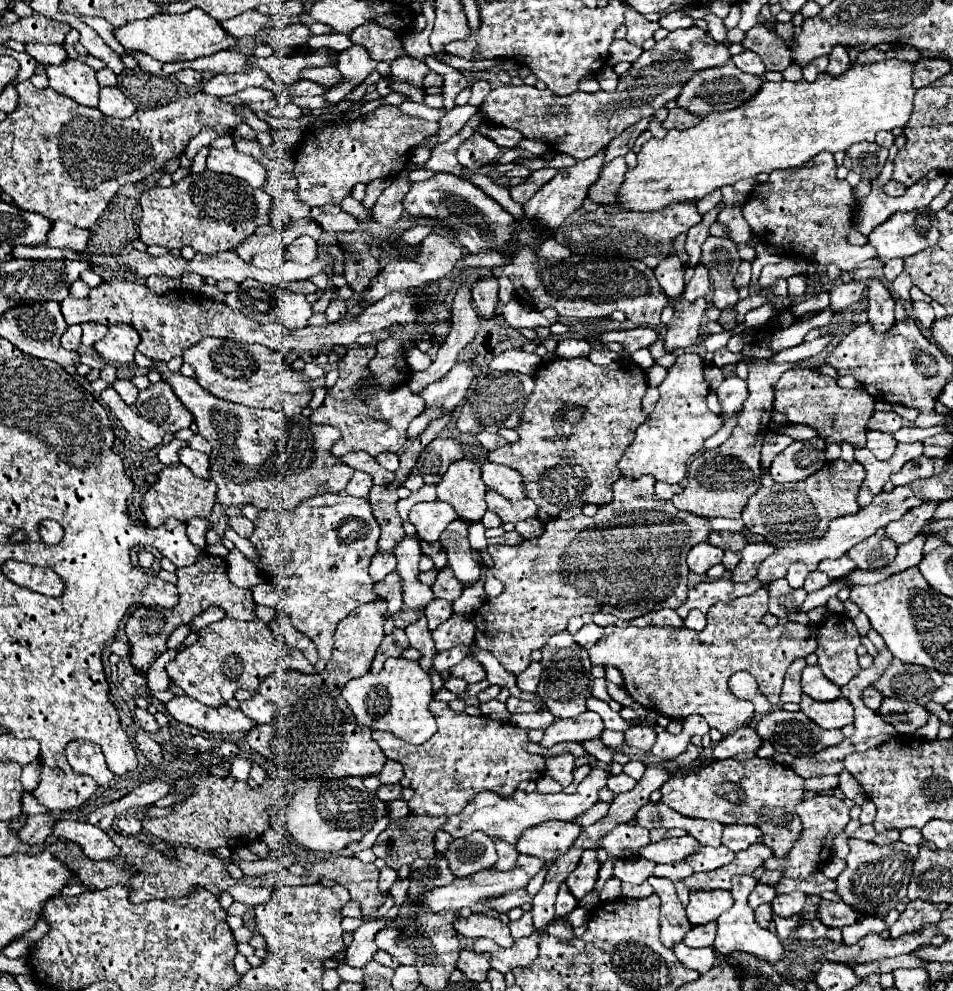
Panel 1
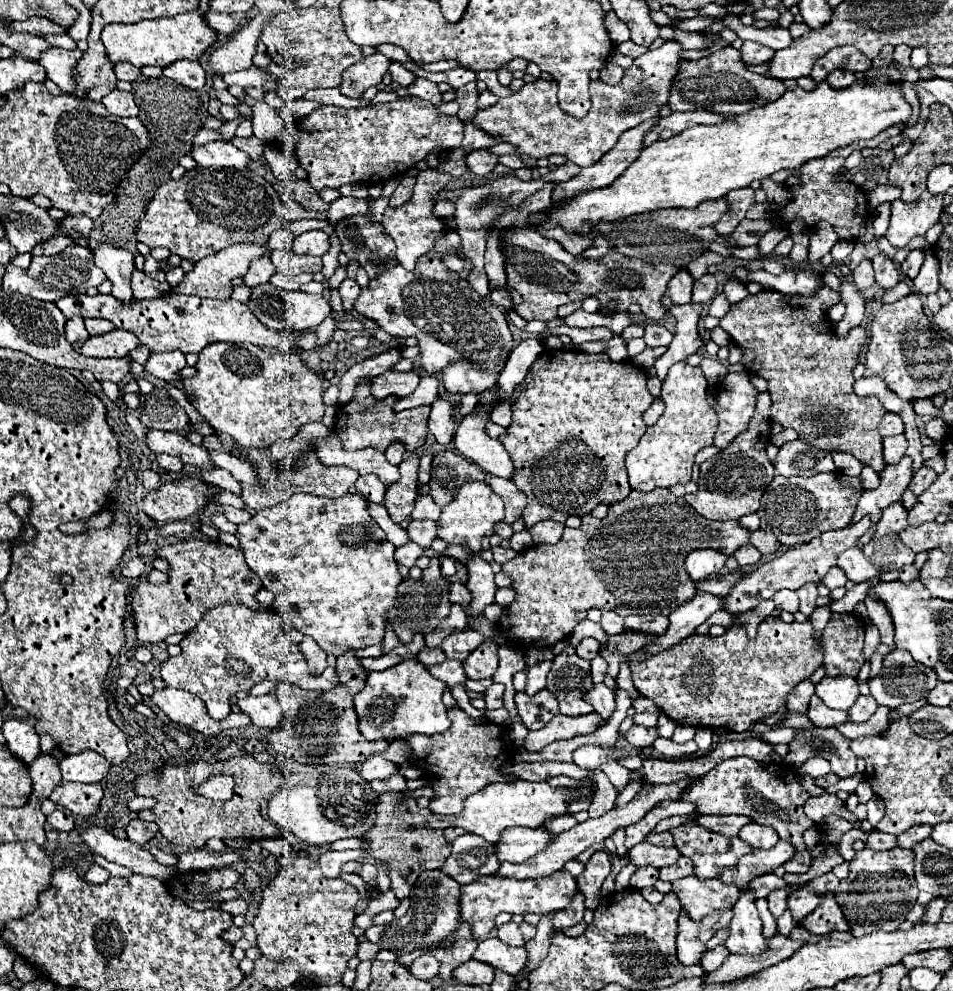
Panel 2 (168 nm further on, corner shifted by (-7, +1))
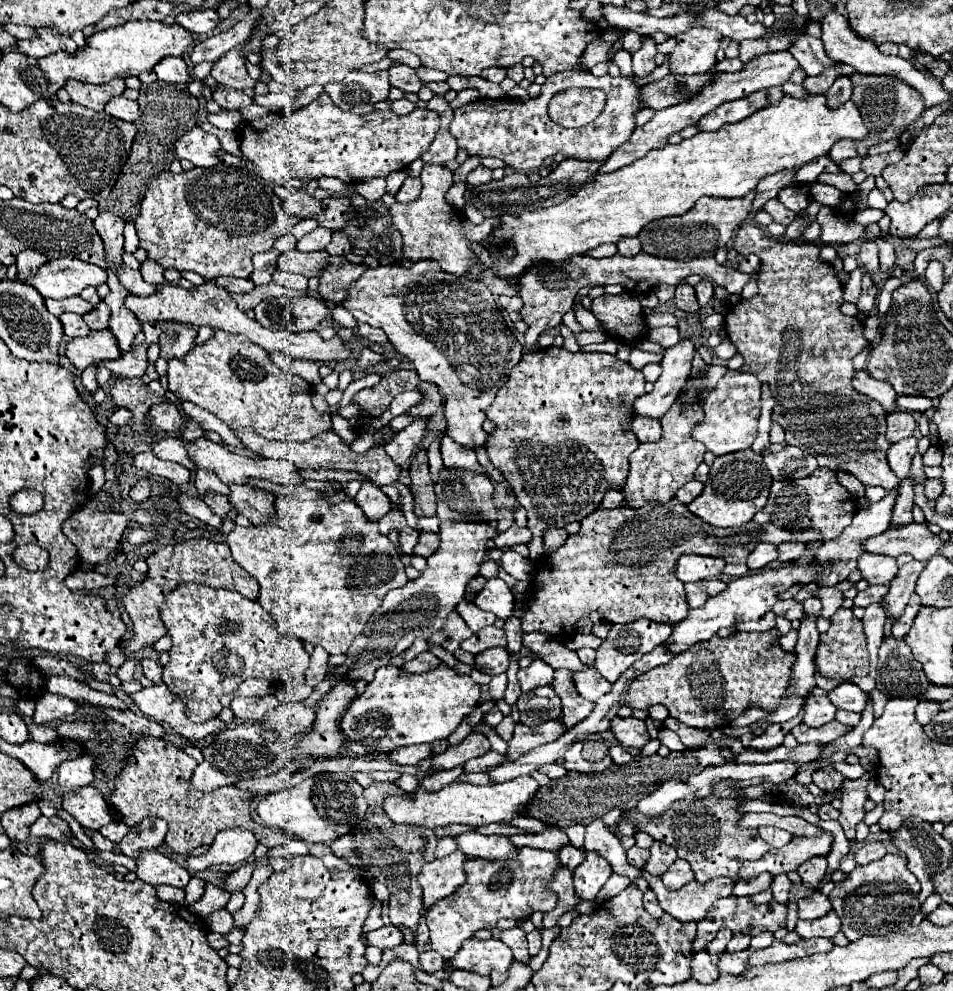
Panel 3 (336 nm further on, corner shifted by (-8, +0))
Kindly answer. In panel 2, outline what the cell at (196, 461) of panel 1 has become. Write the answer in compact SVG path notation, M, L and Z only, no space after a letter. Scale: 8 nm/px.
M211 467L211 469L201 469L201 479L205 483L211 483L211 485L217 485L221 489L227 489L231 493L237 493L241 491L241 483L227 471L227 469L221 469L221 467Z

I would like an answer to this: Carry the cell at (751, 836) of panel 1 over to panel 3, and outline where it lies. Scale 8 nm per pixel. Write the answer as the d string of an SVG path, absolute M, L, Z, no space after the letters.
M760 826L758 834L762 840L766 840L770 846L774 848L782 848L792 840L792 834L782 830L782 828L774 828L774 826Z

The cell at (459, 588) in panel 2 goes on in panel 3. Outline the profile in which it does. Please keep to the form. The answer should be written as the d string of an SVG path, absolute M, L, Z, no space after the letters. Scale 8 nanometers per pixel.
M464 600L462 604L458 604L456 612L464 618L464 622L470 626L472 632L478 632L478 630L484 628L484 626L490 626L490 624L494 624L494 620L496 620L496 616L494 616L492 612L484 612L484 610L480 610L476 604L466 602L466 600Z

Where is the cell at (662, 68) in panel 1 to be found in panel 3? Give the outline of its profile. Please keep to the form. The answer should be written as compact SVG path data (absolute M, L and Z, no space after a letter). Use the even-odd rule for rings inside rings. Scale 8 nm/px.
M580 68L564 70L546 78L542 86L542 94L536 100L516 102L512 98L498 98L498 100L482 98L454 110L454 120L450 130L458 142L458 148L466 150L468 156L500 158L506 162L508 168L514 168L518 172L536 170L542 166L544 158L554 154L564 154L566 158L578 158L578 160L606 160L620 144L628 140L628 136L636 128L634 114L640 110L638 92L640 86L634 84L634 78L622 78L622 76L596 78L588 70L580 70ZM574 86L598 88L606 94L608 100L600 118L596 118L592 124L584 128L568 130L568 128L560 128L548 118L546 106L556 92Z

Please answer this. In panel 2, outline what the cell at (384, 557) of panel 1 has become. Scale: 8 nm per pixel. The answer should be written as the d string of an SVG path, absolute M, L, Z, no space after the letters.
M409 543L409 545L395 549L395 561L397 561L397 565L405 565L407 569L411 569L423 553L425 553L423 547L419 547L417 543Z

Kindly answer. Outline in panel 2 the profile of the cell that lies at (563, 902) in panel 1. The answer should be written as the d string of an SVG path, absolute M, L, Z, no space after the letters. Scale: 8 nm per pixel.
M557 871L553 877L549 875L547 879L527 879L527 881L495 879L495 875L487 875L487 877L479 877L469 885L461 885L461 915L463 919L471 921L473 937L481 939L493 929L493 921L501 911L507 911L511 915L513 913L547 915L551 911L565 909L575 897L575 893L577 893L577 883L575 877L571 877L569 873Z

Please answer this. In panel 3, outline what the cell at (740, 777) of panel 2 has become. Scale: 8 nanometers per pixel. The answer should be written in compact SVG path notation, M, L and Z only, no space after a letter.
M818 856L816 860L808 860L808 864L802 864L802 866L798 868L798 874L802 876L804 886L808 886L808 888L812 888L812 890L818 890L820 882L822 882L824 876L826 876L826 868L828 868L826 858Z

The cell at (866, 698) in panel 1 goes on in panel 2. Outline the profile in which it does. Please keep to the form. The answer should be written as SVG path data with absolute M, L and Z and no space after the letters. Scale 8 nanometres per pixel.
M859 695L855 705L849 709L853 721L867 721L877 709L877 701L871 695Z

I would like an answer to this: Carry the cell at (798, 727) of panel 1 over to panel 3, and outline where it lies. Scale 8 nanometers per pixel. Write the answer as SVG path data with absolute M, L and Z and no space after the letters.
M864 774L858 780L844 780L844 784L842 784L842 808L840 808L838 820L840 820L844 834L850 842L856 840L856 826L866 816L864 802L868 798L868 792L866 792L868 780L870 780L870 776Z

